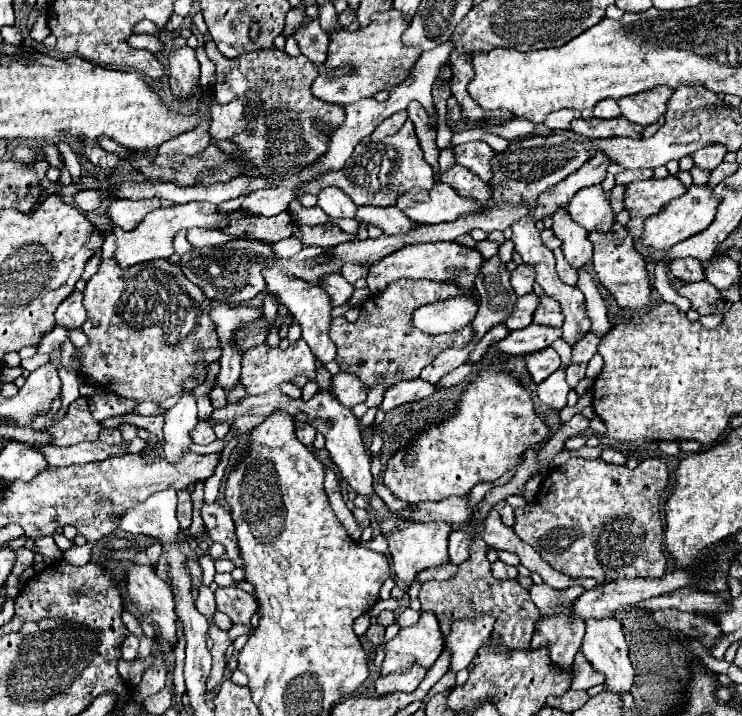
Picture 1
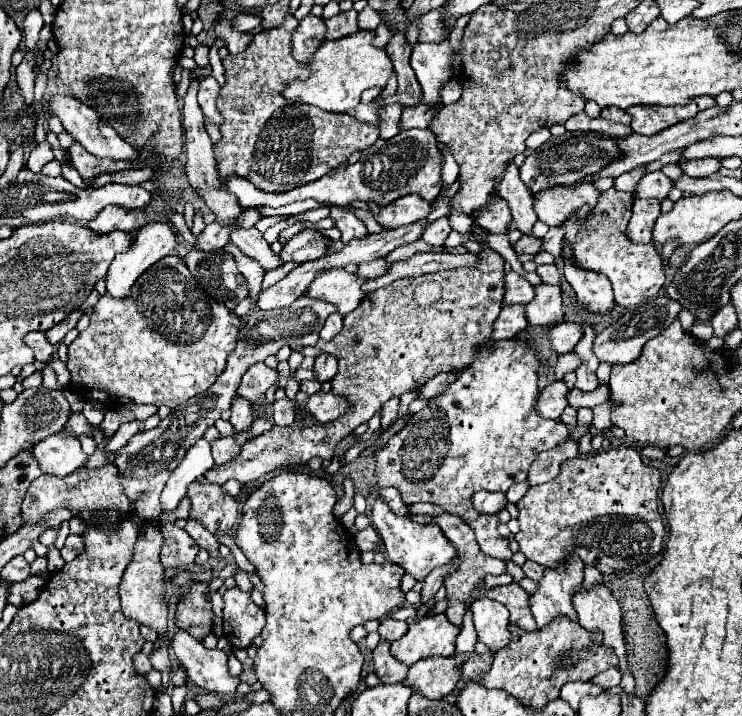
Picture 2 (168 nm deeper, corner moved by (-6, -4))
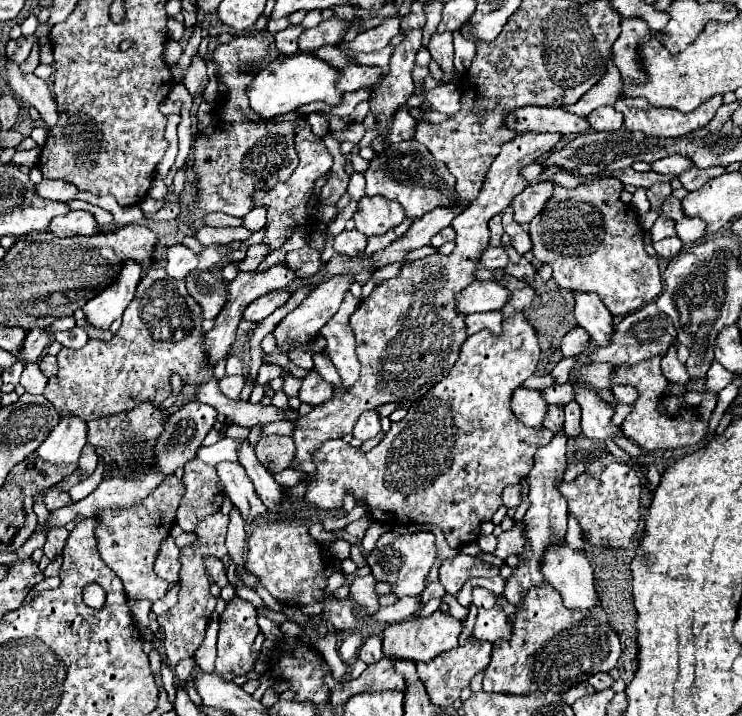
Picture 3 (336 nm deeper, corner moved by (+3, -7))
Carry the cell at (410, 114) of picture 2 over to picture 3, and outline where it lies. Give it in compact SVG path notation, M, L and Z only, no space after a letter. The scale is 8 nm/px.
M453 82L429 88L425 104L443 114L457 114L457 110L461 108L461 90Z

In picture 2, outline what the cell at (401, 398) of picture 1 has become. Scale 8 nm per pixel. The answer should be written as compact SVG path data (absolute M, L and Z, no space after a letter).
M394 397L390 399L384 407L382 407L382 427L388 429L392 425L392 421L398 419L398 411L400 411L400 399Z

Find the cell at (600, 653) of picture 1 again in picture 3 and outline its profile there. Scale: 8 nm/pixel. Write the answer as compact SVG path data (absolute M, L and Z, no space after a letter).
M567 542L553 544L545 550L545 562L541 564L545 580L561 592L567 608L591 608L597 600L593 586L593 570L585 552L579 552Z

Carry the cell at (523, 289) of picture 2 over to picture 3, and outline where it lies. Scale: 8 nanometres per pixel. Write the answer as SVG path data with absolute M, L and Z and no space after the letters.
M493 280L473 282L465 290L457 292L455 300L457 300L457 312L461 312L463 316L475 312L491 312L503 308L503 304L509 300L509 290Z

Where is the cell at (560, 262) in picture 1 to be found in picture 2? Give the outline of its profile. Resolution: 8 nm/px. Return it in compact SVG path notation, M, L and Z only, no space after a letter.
M550 263L550 265L538 265L538 275L544 283L550 283L550 285L560 285L560 271L558 271L558 265L556 263Z

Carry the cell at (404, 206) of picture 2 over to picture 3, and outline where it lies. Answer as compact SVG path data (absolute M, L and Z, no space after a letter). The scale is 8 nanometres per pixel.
M363 196L359 200L357 212L353 214L355 228L367 236L385 234L387 230L399 226L405 214L397 202L379 198L379 196Z

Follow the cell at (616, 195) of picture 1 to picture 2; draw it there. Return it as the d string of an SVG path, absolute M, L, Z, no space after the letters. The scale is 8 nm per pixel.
M608 189L600 195L598 205L594 209L582 209L562 225L564 241L572 247L576 263L584 269L604 273L612 283L614 301L620 307L638 305L656 297L656 293L666 281L662 257L658 255L654 243L634 245L626 237L626 225L632 213L632 201L634 201L632 193Z

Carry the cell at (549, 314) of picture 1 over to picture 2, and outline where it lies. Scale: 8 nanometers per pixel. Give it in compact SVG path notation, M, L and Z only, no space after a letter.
M538 285L536 297L526 305L526 317L528 323L540 327L546 327L550 323L560 323L564 319L560 287Z

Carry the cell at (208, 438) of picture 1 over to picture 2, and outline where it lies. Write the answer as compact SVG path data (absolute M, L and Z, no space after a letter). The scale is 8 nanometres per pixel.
M220 437L210 443L212 445L212 457L216 465L222 465L230 459L234 459L240 453L240 445L234 441L234 437Z

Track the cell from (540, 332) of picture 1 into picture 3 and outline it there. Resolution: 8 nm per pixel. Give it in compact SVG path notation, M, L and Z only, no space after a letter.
M577 326L565 334L565 338L561 342L561 352L565 356L579 356L589 350L589 340L591 340L589 334Z

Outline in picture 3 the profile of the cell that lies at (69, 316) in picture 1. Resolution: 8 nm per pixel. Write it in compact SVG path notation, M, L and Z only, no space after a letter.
M41 328L29 330L25 336L25 342L21 344L21 350L17 352L17 362L21 362L23 366L29 362L37 362L43 356L43 350L49 346L51 338L53 336Z

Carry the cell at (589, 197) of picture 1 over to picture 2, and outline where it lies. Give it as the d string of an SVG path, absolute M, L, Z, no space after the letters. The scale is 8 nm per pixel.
M580 183L572 187L552 187L534 195L534 211L548 227L566 223L584 205L592 207L598 201L600 191L592 183Z

